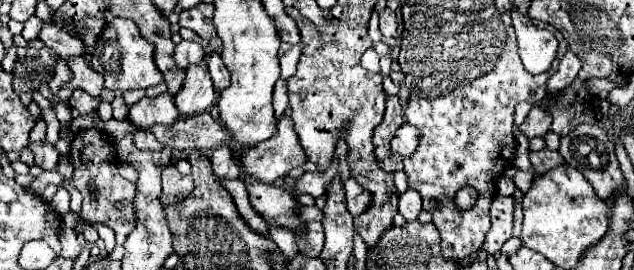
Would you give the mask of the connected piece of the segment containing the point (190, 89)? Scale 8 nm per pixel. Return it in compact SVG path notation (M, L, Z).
M206 60L192 64L186 68L186 82L182 90L174 96L174 102L182 116L190 116L196 112L206 112L212 108L218 100L218 94L214 92L212 78L208 74Z

